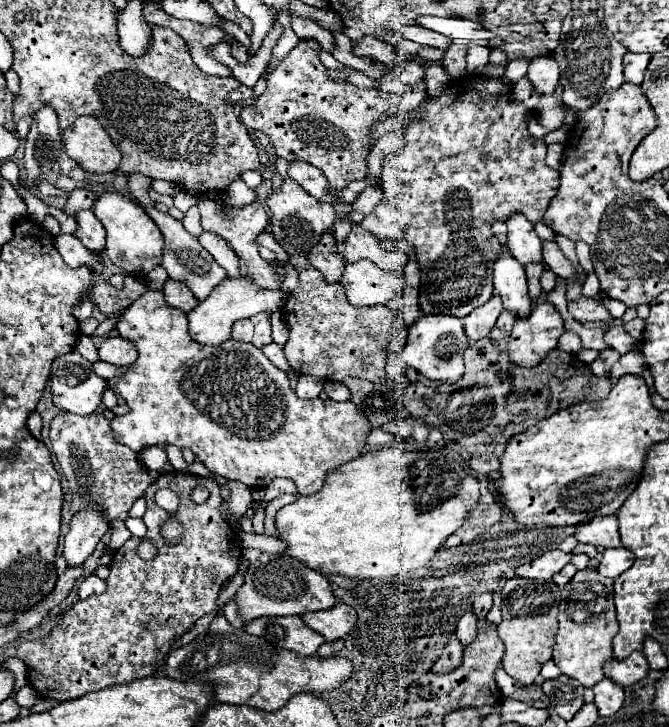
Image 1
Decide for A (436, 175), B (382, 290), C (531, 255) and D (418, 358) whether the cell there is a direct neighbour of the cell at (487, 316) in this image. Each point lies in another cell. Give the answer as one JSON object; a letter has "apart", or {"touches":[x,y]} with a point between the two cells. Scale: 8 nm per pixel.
{"A":{"touches":[477,307]},"B":"apart","C":"apart","D":{"touches":[464,331]}}

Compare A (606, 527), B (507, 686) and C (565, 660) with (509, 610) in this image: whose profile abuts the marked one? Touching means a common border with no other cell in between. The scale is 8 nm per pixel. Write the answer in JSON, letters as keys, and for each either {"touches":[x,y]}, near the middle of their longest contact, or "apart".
{"A":"apart","B":{"touches":[510,676]},"C":{"touches":[557,623]}}

